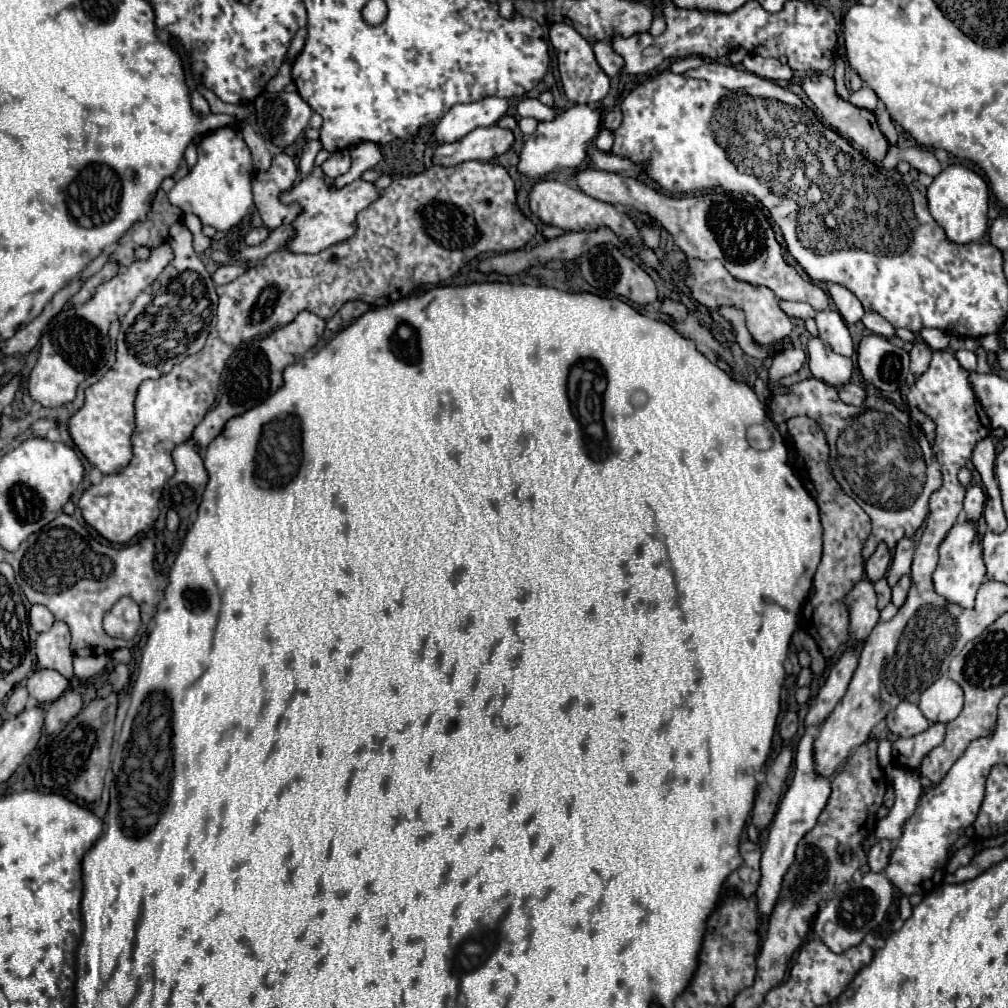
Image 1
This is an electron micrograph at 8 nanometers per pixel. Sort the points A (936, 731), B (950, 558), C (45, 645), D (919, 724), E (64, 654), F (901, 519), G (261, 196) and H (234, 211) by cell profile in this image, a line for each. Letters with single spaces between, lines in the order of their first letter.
A
B
C E
D
F
G
H

